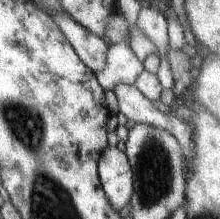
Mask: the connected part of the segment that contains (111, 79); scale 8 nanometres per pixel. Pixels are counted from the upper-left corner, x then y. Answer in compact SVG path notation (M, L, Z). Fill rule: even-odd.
M126 42L109 46L106 56L104 70L95 73L105 91L113 90L118 84L134 85L138 75L144 72L143 62Z

